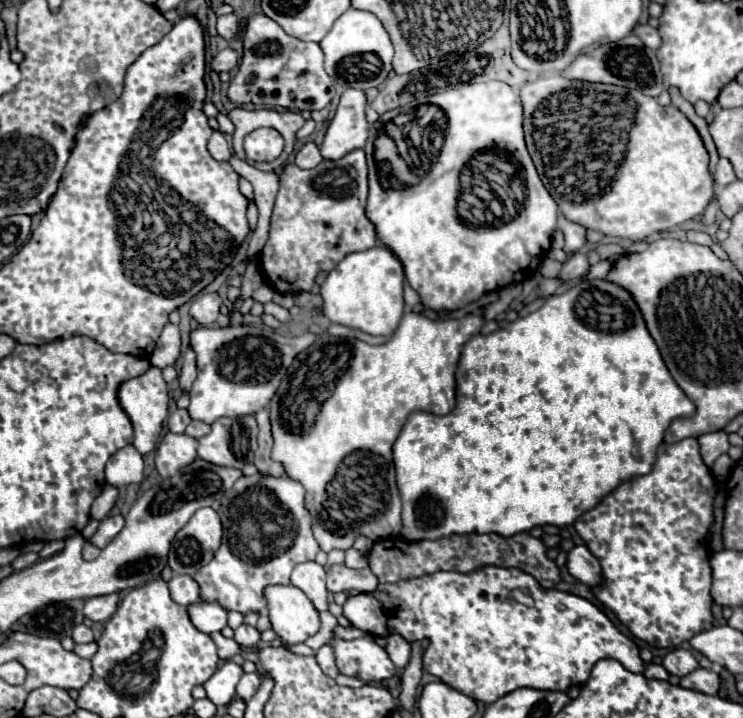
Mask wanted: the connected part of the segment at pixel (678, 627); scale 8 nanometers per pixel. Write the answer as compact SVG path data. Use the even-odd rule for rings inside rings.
M683 439L679 441L679 445L667 445L667 443L661 443L659 449L657 449L657 461L653 465L653 471L647 473L647 475L639 475L635 479L631 479L629 483L623 483L619 485L611 495L607 495L607 499L603 499L595 509L583 513L583 517L579 517L575 521L575 529L577 533L585 539L589 551L599 559L601 563L601 569L603 569L603 585L597 585L593 587L593 593L597 595L597 599L607 605L615 615L617 619L641 641L653 645L653 647L661 647L661 649L673 649L673 647L679 647L683 641L689 641L691 637L695 637L697 633L703 633L707 629L713 627L713 615L711 615L711 595L709 595L709 589L711 589L711 569L709 569L709 563L707 563L707 547L705 547L705 537L707 537L707 531L713 523L713 495L715 495L715 479L713 475L709 473L709 469L705 467L701 455L699 455L699 443L697 439Z

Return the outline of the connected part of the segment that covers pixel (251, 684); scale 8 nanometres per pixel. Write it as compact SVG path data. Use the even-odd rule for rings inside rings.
M245 673L241 679L239 679L239 685L237 685L237 695L243 699L243 701L249 701L257 689L261 687L263 683L263 677L259 673Z

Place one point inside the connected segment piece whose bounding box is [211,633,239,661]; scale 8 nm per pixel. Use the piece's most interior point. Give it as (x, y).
(227, 648)

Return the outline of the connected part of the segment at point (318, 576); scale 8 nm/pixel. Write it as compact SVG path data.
M315 561L299 563L291 573L291 583L299 587L315 605L317 611L327 611L327 587L325 587L325 569Z

